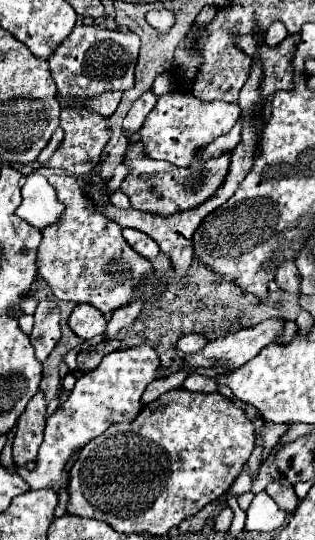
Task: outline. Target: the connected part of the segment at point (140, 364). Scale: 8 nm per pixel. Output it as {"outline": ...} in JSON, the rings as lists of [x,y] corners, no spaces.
{"outline":[[[141,343],[137,347],[119,349],[105,355],[97,369],[83,373],[77,379],[67,401],[59,405],[59,409],[48,418],[43,445],[37,457],[37,467],[29,471],[18,466],[17,472],[31,485],[31,489],[53,489],[55,493],[59,493],[59,489],[67,489],[67,461],[115,421],[129,423],[141,413],[141,395],[145,387],[155,379],[157,367],[157,351],[151,345]]]}

